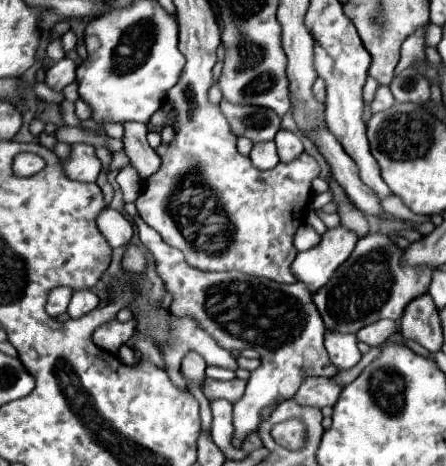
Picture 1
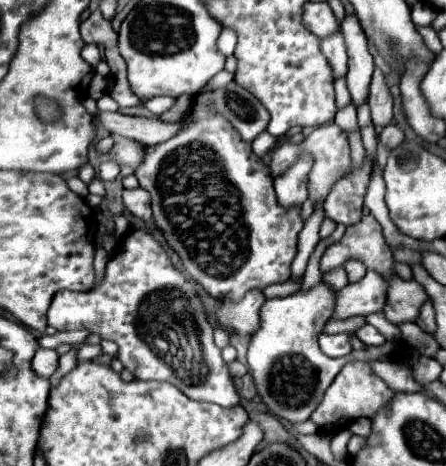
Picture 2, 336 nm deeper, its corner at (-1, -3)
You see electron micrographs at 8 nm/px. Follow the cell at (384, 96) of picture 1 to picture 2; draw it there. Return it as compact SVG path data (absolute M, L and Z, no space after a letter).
M388 125L382 133L380 133L380 143L388 149L394 149L394 147L400 147L404 141L404 133L398 125Z

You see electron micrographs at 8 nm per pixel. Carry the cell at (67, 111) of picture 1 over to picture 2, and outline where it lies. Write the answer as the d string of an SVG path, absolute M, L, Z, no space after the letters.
M194 109L192 111L194 117L198 117L198 121L194 121L194 125L190 125L190 129L184 129L182 133L178 133L178 137L172 137L170 141L156 145L156 149L146 149L146 157L142 161L142 165L136 169L136 179L140 181L142 187L146 187L146 191L150 191L152 195L152 219L154 223L164 231L166 241L170 243L170 247L180 255L182 263L184 263L184 271L198 281L214 299L226 299L226 301L240 301L250 289L264 289L272 283L284 283L290 279L290 265L292 259L296 255L296 245L298 245L298 233L304 227L304 221L300 217L300 209L280 209L276 195L274 195L274 187L272 187L272 179L270 179L270 169L260 161L260 157L256 157L252 153L250 143L242 141L238 137L238 133L234 133L234 127L224 119L218 117L218 113L206 113L206 109Z

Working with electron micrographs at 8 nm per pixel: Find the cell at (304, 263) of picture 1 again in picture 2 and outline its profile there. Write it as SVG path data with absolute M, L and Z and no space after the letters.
M320 283L310 291L296 291L282 299L270 299L262 305L260 327L250 337L246 357L256 393L274 415L292 423L308 421L326 389L344 367L340 359L330 359L318 347L318 337L332 311L334 289L326 283Z

